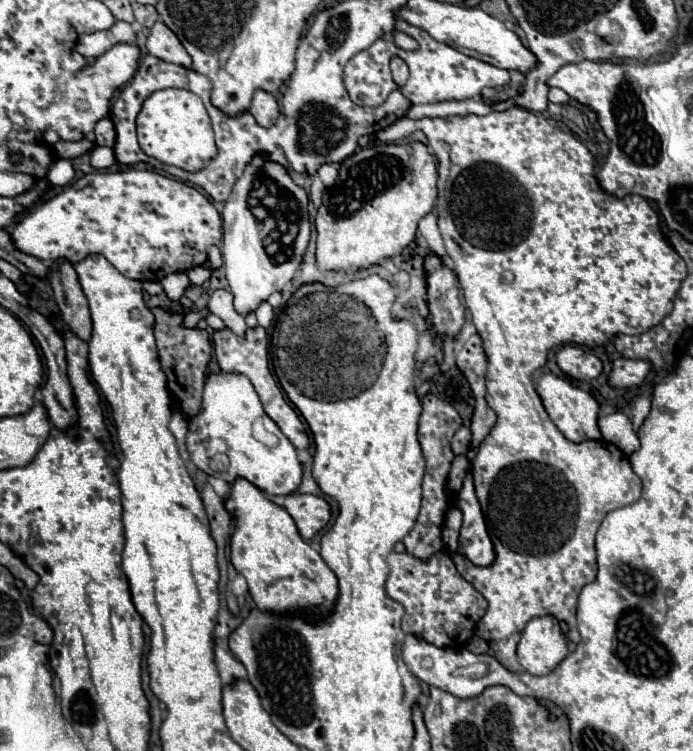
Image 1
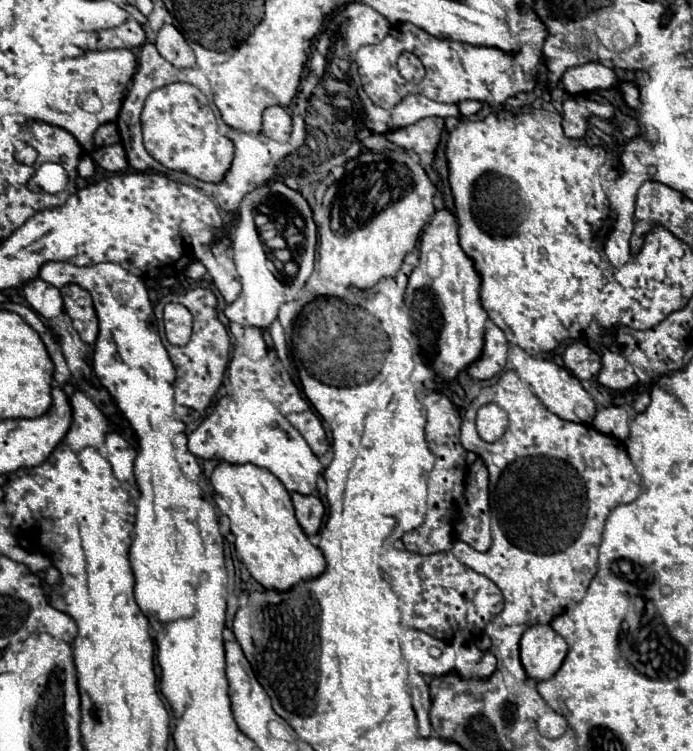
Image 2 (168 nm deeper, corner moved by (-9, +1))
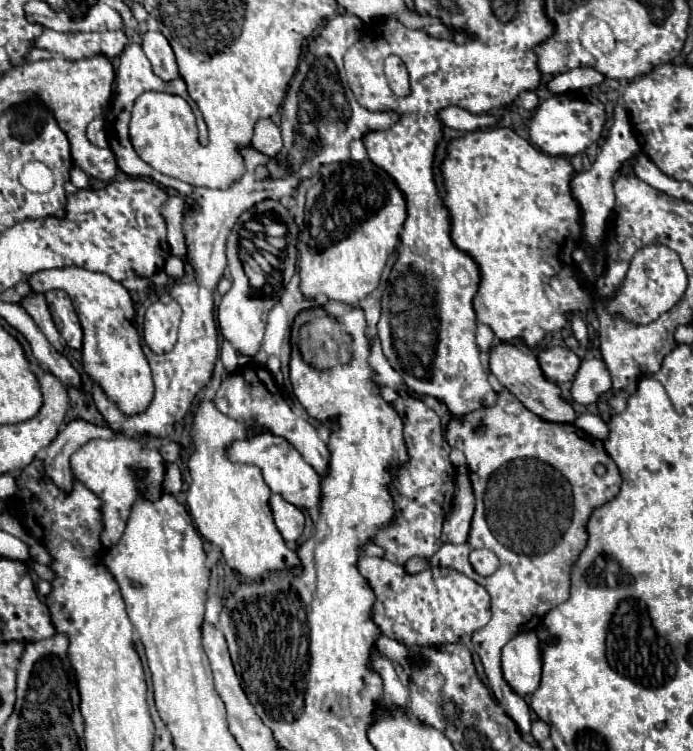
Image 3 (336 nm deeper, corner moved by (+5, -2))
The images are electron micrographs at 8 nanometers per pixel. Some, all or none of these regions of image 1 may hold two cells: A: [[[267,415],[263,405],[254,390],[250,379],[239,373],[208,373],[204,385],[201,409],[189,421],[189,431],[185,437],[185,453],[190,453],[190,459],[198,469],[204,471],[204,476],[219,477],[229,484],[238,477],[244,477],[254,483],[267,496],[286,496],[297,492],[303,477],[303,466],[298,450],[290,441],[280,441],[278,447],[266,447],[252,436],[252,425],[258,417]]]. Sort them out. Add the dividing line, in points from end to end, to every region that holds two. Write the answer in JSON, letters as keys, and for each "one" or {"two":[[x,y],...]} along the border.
{"A":"one"}

